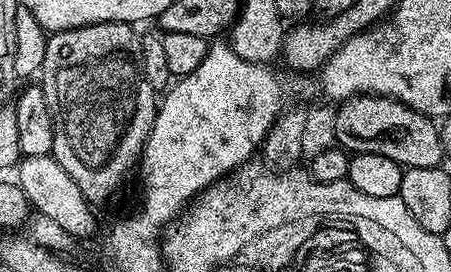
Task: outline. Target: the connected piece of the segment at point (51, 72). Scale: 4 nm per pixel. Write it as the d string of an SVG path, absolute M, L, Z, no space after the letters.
M100 22L99 24L87 24L83 28L71 28L70 30L58 30L50 33L46 44L46 55L39 71L39 85L43 96L47 96L47 108L51 108L51 116L53 117L53 131L55 132L53 159L63 168L63 172L67 172L67 176L71 176L71 180L75 180L75 184L79 184L79 192L83 192L83 196L91 204L107 201L124 184L129 169L132 166L134 169L140 163L145 142L149 139L149 133L155 124L159 98L151 88L151 84L147 84L147 80L141 71L142 35L136 34L133 30L136 29L127 22Z

